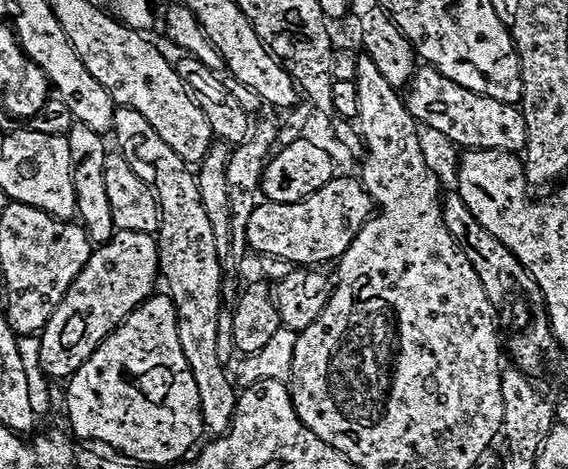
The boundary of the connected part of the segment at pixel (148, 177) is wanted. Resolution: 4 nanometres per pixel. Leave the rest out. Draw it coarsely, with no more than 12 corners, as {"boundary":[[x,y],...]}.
{"boundary":[[116,106],[115,149],[152,188],[159,277],[219,436],[237,387],[218,362],[222,260],[196,175],[142,112]]}

